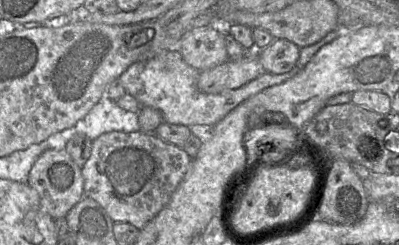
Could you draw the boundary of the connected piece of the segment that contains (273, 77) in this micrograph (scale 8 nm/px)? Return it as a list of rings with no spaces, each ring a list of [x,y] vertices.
[[[337,31],[328,33],[317,43],[300,49],[295,67],[287,73],[271,74],[264,72],[256,79],[234,90],[216,94],[203,93],[197,87],[200,72],[189,66],[182,58],[178,47],[162,51],[153,58],[141,60],[129,66],[119,77],[126,93],[133,96],[141,107],[152,107],[162,113],[163,121],[176,125],[216,125],[238,105],[266,88],[284,83],[294,77],[311,58],[327,43],[339,36]]]

